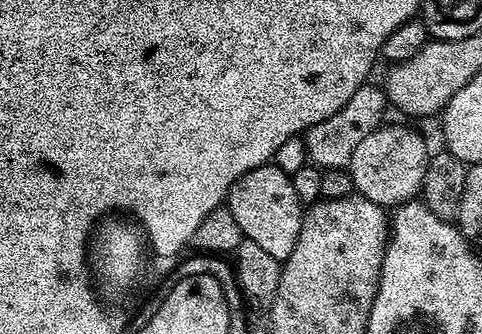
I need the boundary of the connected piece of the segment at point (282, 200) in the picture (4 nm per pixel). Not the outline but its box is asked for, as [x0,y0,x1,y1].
[227,162,303,261]

